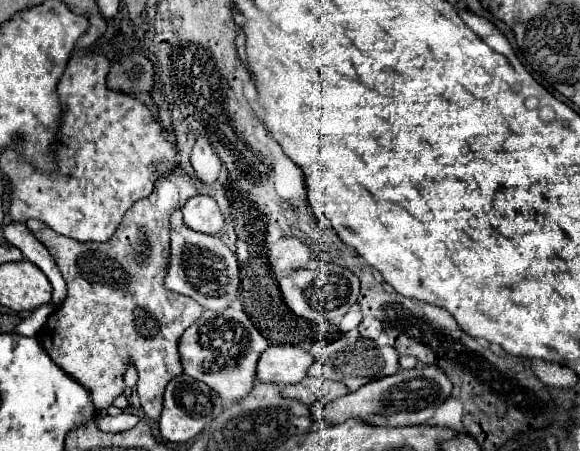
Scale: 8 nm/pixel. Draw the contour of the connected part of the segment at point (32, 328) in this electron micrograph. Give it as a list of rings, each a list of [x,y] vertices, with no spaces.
[[[44,303],[44,305],[40,305],[40,307],[34,309],[26,319],[22,319],[22,323],[16,327],[16,331],[18,331],[20,335],[34,337],[34,335],[40,331],[40,327],[44,325],[44,321],[48,319],[48,315],[52,313],[52,309],[54,309],[54,303]]]

